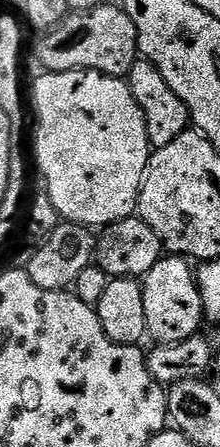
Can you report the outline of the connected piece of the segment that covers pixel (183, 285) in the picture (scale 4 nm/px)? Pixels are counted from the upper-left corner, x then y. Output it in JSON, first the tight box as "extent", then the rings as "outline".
{"extent":[141,257,204,344],"outline":[[[160,257],[157,265],[149,269],[141,282],[145,293],[145,321],[147,334],[156,344],[180,343],[200,334],[204,326],[203,298],[199,292],[196,272],[192,264],[183,257]]]}

